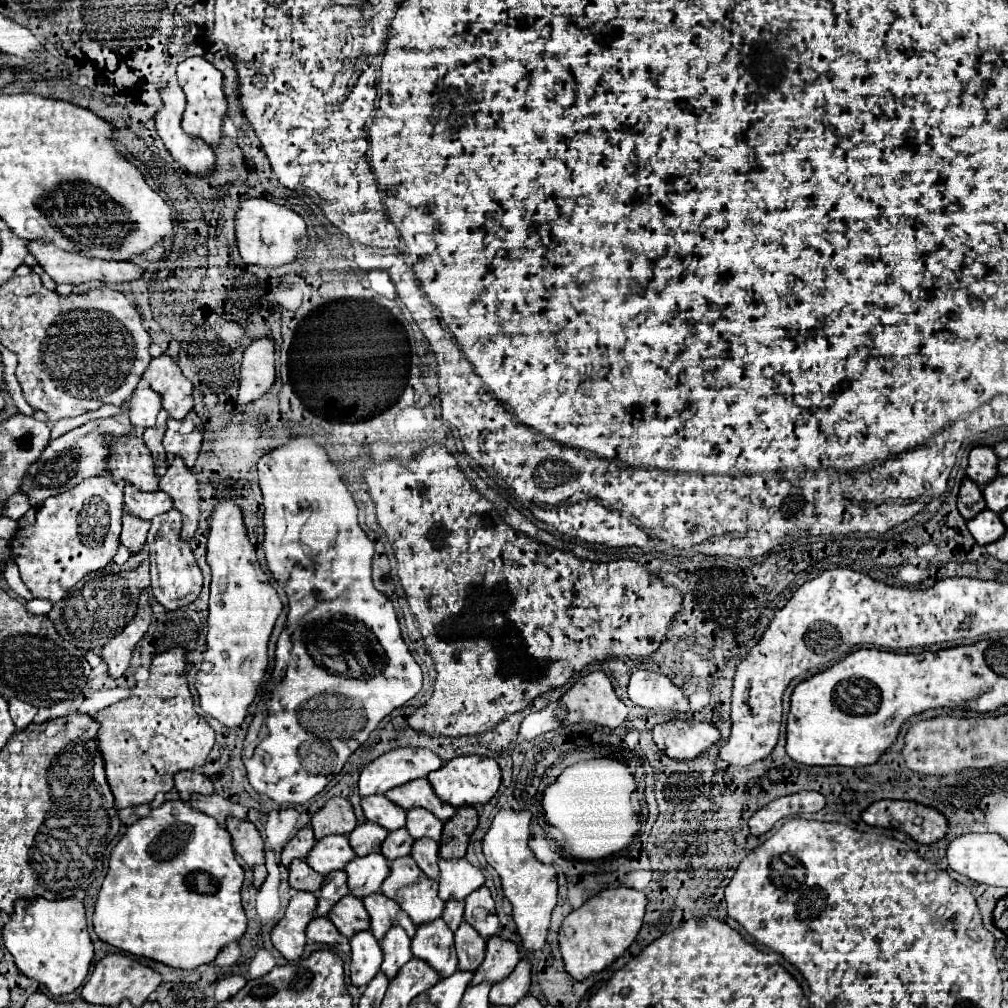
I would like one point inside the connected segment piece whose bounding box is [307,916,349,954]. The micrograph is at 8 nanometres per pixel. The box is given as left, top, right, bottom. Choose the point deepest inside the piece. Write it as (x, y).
(320, 929)

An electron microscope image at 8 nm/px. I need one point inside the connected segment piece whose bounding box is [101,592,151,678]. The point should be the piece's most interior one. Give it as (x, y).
(117, 652)

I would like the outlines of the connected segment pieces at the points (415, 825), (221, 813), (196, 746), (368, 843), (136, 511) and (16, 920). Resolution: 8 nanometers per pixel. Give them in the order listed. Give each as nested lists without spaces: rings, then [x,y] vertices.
[[[413,808],[413,810],[407,812],[405,828],[409,830],[409,834],[415,840],[419,840],[419,838],[439,840],[441,838],[441,830],[443,830],[443,822],[437,820],[437,816],[433,816],[429,810]]]
[[[193,794],[191,802],[189,802],[191,808],[215,818],[219,822],[221,828],[225,828],[225,820],[229,816],[235,816],[239,820],[245,820],[247,818],[247,808],[243,808],[241,804],[233,804],[229,800],[225,800],[223,796],[219,794],[211,794],[211,796],[201,796],[201,794]]]
[[[171,648],[157,654],[149,672],[149,680],[137,682],[125,700],[95,714],[99,722],[97,750],[103,756],[117,810],[149,804],[157,792],[169,792],[173,776],[181,770],[203,766],[215,744],[213,728],[193,710],[185,678],[185,650]]]
[[[373,822],[359,824],[351,834],[349,834],[349,844],[355,850],[357,856],[367,856],[371,852],[379,852],[381,842],[385,840],[389,832]]]
[[[125,482],[125,512],[143,520],[153,520],[157,514],[171,510],[169,496],[161,490],[141,492],[133,484]]]
[[[77,898],[17,900],[15,912],[3,926],[3,944],[13,954],[19,972],[37,984],[47,986],[53,996],[65,996],[77,990],[83,984],[93,960],[85,906]]]

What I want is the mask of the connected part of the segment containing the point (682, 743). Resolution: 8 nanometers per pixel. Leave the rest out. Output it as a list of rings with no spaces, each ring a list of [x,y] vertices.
[[[673,718],[653,728],[655,744],[675,760],[691,760],[721,738],[719,730],[707,722]]]

